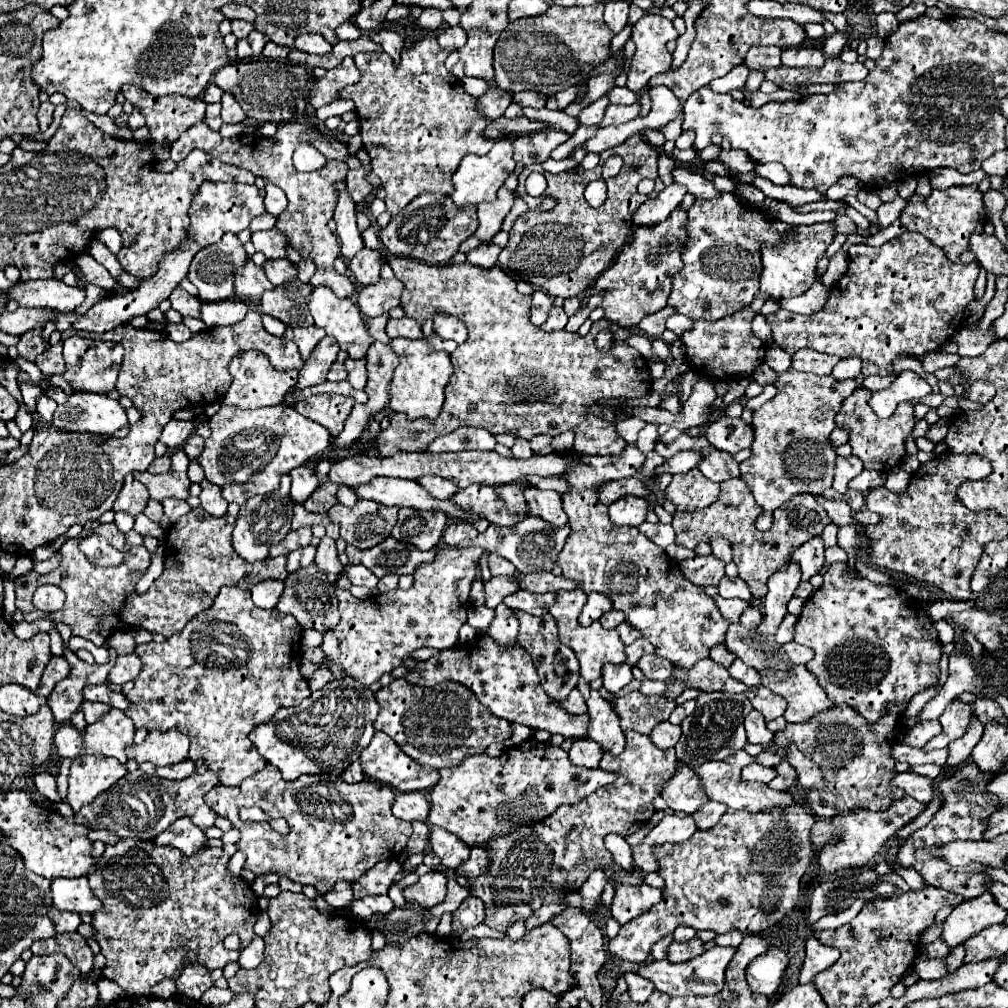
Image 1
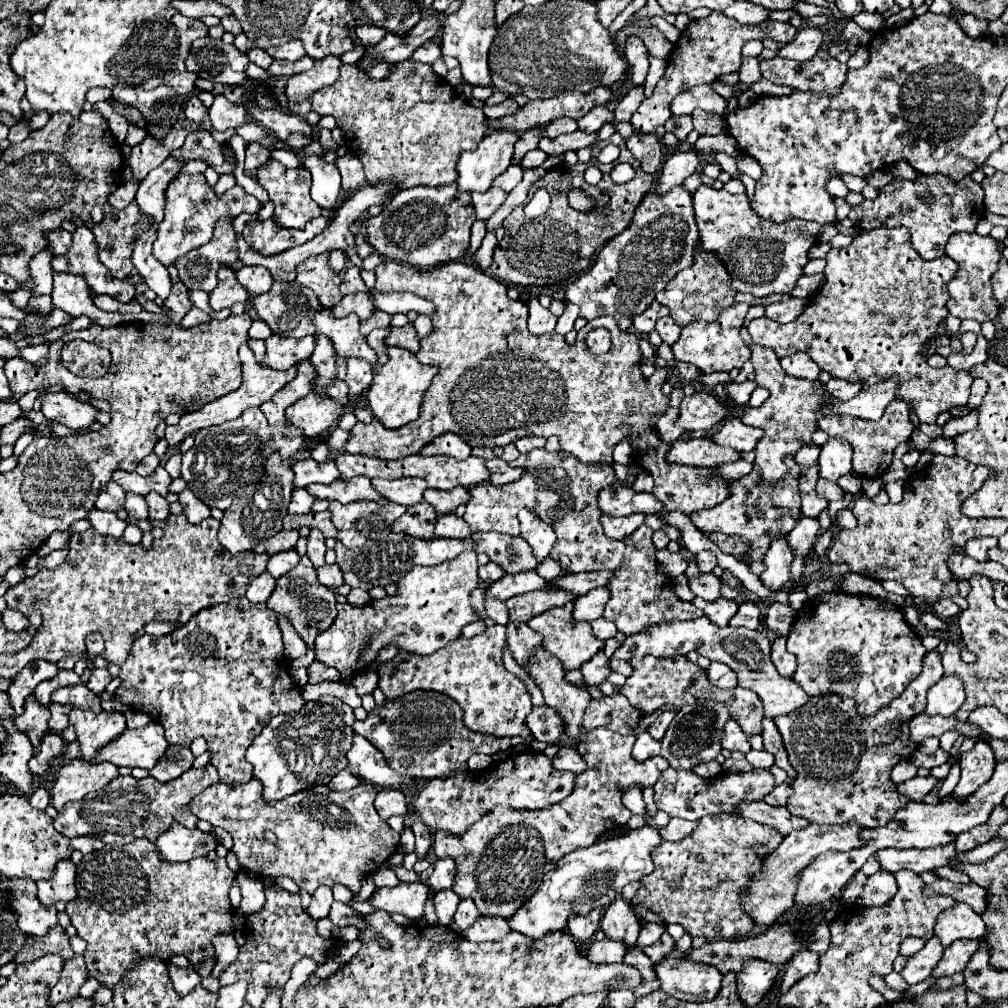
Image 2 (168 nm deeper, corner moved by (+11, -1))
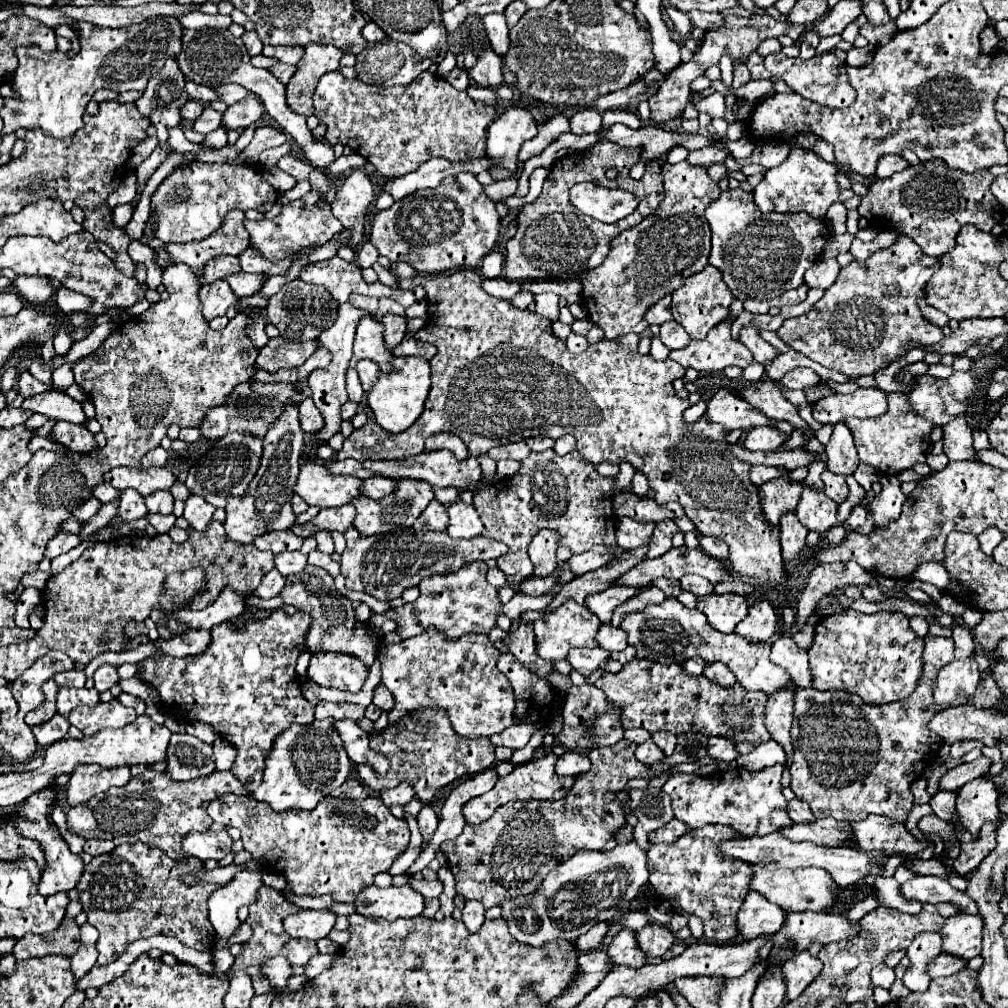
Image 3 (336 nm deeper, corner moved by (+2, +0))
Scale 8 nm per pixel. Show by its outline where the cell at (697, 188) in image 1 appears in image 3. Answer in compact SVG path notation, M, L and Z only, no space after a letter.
M726 190L716 202L706 208L706 220L712 228L712 254L708 264L722 272L722 278L736 300L774 300L786 290L804 284L804 272L818 260L828 242L828 224L824 220L810 218L810 214L762 214L754 206L752 192Z

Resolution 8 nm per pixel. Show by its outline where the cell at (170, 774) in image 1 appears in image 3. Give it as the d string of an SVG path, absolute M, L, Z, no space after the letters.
M172 734L168 746L168 772L174 780L194 780L216 770L212 746L190 734Z

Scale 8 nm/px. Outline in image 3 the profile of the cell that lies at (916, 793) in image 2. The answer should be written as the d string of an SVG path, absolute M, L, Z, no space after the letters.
M980 756L974 762L964 762L956 768L952 768L940 782L940 790L956 790L962 788L966 782L980 778L980 776L988 776L992 762L986 756Z

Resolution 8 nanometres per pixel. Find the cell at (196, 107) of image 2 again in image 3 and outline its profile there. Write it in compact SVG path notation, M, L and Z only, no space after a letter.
M188 100L186 106L182 106L182 118L184 120L196 120L200 114L202 114L202 104L198 104L194 100Z

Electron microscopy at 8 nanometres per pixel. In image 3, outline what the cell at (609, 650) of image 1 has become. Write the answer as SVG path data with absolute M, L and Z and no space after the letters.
M566 600L562 606L546 612L542 618L534 620L534 634L536 634L536 652L544 660L566 660L570 648L594 648L594 636L600 628L600 620L584 606L574 600Z

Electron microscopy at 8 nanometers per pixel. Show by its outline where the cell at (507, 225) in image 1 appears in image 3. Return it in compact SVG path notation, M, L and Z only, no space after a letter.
M614 124L604 138L626 148L640 148L646 160L660 160L674 146L684 146L686 150L692 152L692 150L712 146L716 142L712 136L702 136L702 134L666 132L658 126L642 126L638 130L632 130L624 124Z

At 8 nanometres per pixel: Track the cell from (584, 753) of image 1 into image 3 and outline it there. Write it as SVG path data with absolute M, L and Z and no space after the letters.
M566 750L556 760L556 774L560 774L560 776L578 776L588 770L590 770L590 758L586 756L586 752Z

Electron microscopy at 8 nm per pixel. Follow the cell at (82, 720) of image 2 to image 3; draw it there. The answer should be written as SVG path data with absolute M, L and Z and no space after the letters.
M116 698L98 706L78 706L70 712L70 724L82 730L84 736L94 736L104 728L122 728L136 720L136 710L122 706Z

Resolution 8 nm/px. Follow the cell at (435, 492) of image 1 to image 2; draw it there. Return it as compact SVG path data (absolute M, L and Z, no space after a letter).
M413 477L413 479L393 479L393 481L373 479L371 483L389 501L401 503L405 507L421 503L423 501L423 491L429 487L425 483L425 479L417 479L417 477Z

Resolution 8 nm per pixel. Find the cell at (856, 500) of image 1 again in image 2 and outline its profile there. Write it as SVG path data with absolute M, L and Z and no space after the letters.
M825 479L817 481L817 495L827 501L841 501L845 497L845 493L841 491L841 487L837 483L829 483Z

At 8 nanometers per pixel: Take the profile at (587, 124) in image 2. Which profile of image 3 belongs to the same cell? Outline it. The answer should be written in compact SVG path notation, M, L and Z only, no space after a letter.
M586 108L586 110L578 110L570 116L570 132L572 134L594 134L600 130L600 122L602 122L602 116L600 112L592 110L592 108Z

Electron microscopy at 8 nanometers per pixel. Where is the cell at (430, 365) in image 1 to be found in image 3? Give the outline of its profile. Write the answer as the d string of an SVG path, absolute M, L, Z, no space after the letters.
M394 358L392 366L398 372L386 374L386 380L378 380L368 392L368 406L374 412L376 424L390 434L408 430L424 410L424 400L430 390L430 364L424 358Z

